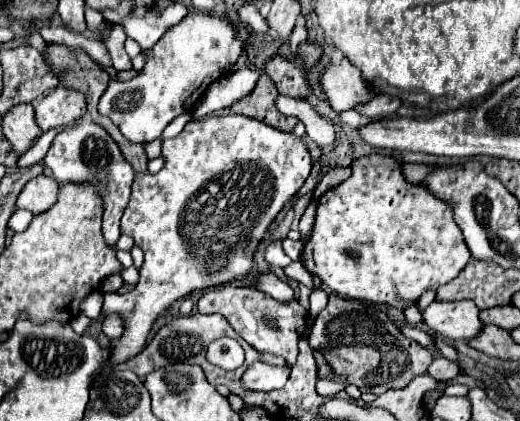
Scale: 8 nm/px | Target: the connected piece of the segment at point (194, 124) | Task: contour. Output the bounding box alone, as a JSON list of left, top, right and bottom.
[102,114,312,368]

